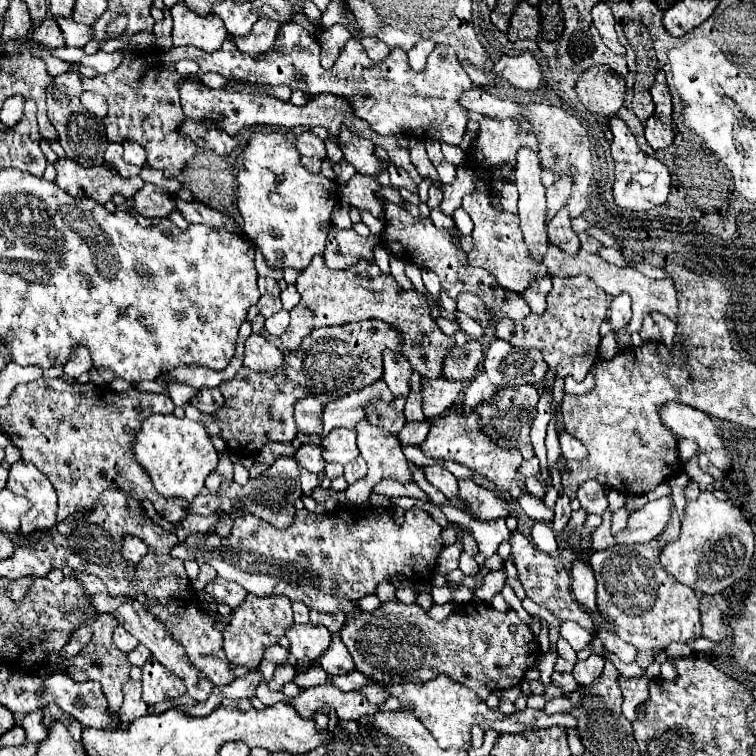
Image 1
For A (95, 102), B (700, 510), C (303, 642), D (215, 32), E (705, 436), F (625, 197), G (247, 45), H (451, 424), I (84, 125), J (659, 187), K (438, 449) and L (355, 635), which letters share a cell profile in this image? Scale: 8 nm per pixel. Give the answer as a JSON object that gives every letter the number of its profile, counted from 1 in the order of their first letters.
{"A":1,"B":2,"C":3,"D":4,"E":5,"F":6,"G":7,"H":8,"I":9,"J":6,"K":8,"L":10}

